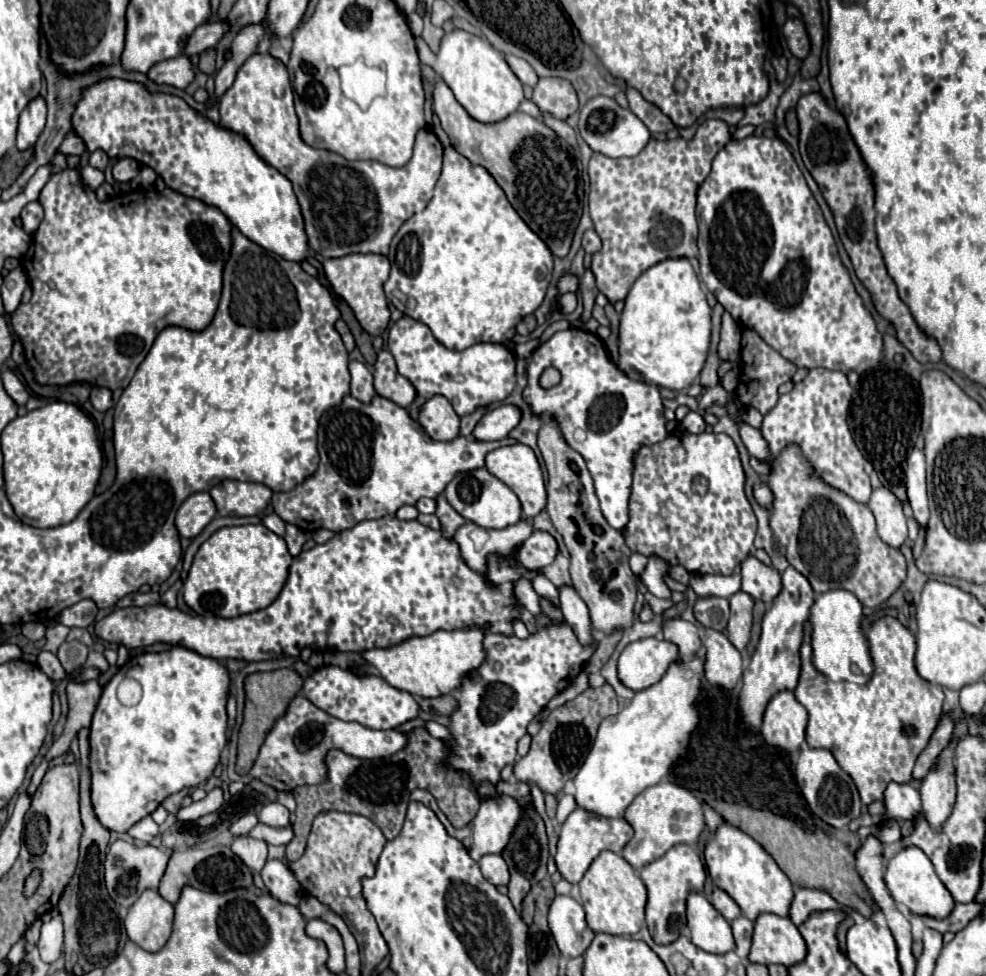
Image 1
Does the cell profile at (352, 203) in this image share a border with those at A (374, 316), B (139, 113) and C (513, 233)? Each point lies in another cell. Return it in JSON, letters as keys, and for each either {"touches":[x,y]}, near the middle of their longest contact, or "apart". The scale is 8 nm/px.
{"A":{"touches":[357,253]},"B":{"touches":[275,169]},"C":{"touches":[431,196]}}

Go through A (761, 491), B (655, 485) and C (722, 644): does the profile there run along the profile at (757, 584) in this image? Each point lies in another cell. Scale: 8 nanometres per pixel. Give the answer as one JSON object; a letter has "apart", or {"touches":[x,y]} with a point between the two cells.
{"A":"apart","B":{"touches":[743,560]},"C":"apart"}

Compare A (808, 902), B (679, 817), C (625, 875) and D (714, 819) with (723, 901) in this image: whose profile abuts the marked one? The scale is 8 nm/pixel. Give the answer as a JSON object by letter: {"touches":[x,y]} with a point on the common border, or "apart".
{"A":"apart","B":"apart","C":"apart","D":"apart"}

